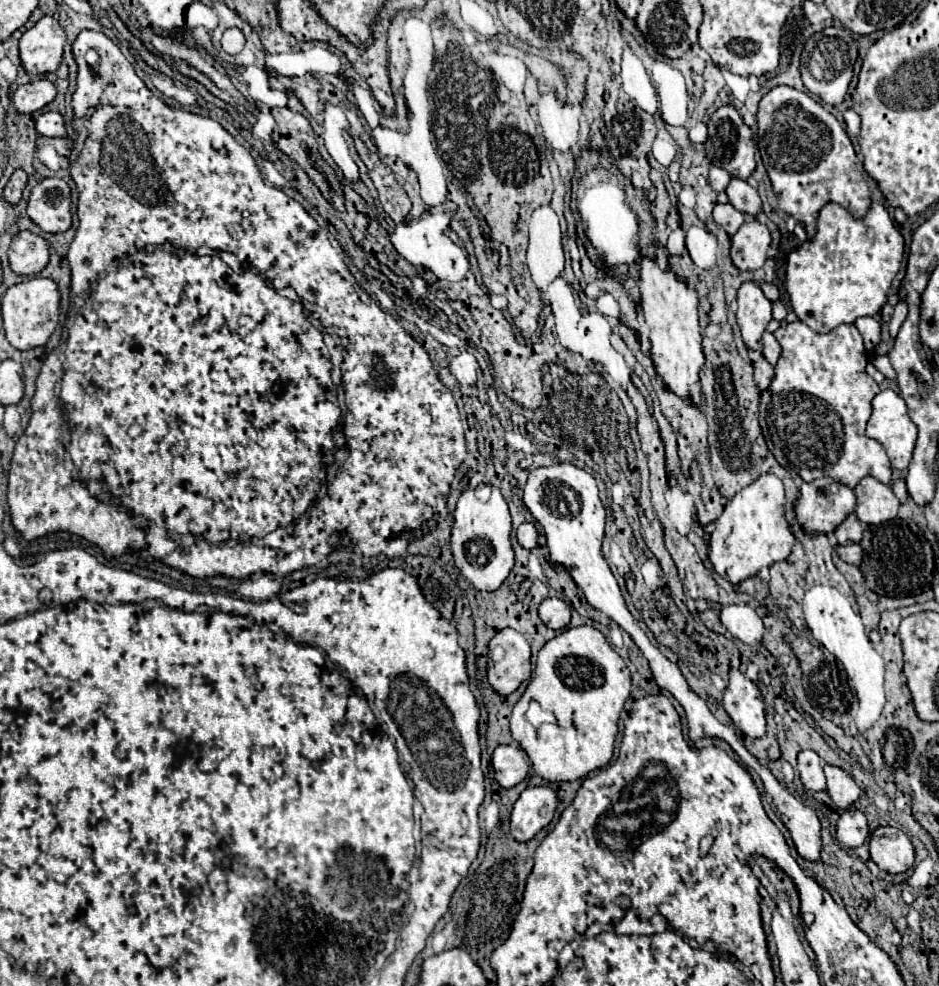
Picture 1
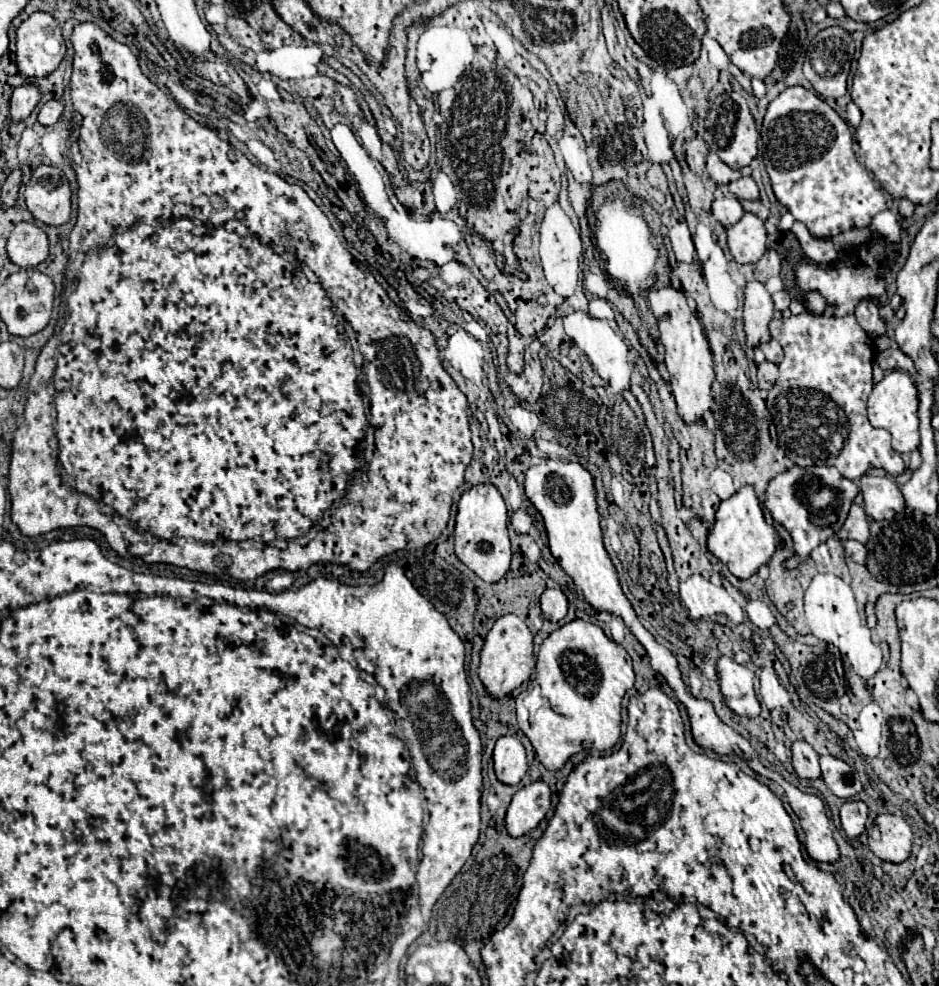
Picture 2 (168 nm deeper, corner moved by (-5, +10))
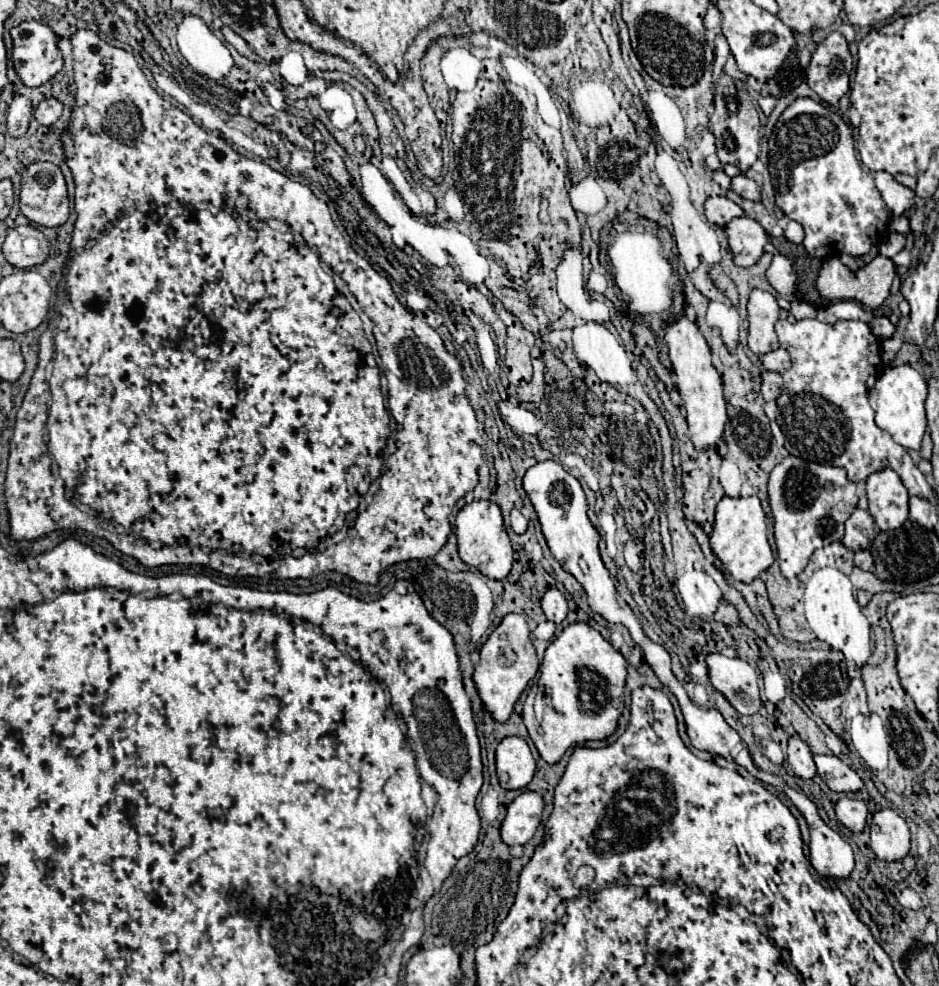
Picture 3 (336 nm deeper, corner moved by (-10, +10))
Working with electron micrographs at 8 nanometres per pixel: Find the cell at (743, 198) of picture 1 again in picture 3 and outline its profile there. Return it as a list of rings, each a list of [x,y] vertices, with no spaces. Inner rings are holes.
[[[737,175],[731,179],[731,191],[741,195],[743,199],[749,199],[749,201],[759,201],[761,195],[759,195],[759,185],[751,179],[747,179],[745,175]]]

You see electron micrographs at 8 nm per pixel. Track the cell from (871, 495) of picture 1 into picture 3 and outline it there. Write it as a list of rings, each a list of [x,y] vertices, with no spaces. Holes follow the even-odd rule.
[[[893,469],[871,473],[865,481],[869,513],[881,531],[899,529],[909,517],[909,493]]]

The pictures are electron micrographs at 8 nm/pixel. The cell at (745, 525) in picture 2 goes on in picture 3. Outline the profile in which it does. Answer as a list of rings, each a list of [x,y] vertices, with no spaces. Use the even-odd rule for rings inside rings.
[[[723,497],[715,509],[715,523],[713,533],[709,535],[713,553],[721,559],[725,569],[733,575],[735,581],[751,583],[759,577],[761,571],[769,569],[773,559],[771,547],[767,543],[767,525],[765,525],[765,513],[761,509],[759,497],[747,497],[747,499],[733,499]]]

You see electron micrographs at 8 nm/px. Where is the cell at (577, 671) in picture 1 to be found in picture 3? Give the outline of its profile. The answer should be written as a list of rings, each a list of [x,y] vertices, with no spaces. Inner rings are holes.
[[[571,623],[569,627],[565,627],[561,635],[557,635],[555,641],[545,649],[537,689],[551,689],[551,703],[557,713],[573,717],[585,715],[585,729],[577,729],[577,739],[543,739],[539,723],[535,719],[535,711],[525,711],[533,707],[523,707],[523,721],[539,755],[547,763],[557,763],[569,747],[591,739],[605,739],[615,733],[617,719],[623,711],[625,677],[627,669],[623,655],[615,651],[611,643],[601,637],[599,631],[591,629],[587,623]]]

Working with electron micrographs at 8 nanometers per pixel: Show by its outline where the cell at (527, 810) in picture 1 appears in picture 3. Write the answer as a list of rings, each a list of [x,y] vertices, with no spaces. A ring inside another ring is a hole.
[[[523,791],[509,807],[501,825],[501,839],[507,845],[525,845],[541,823],[543,797],[535,791]]]

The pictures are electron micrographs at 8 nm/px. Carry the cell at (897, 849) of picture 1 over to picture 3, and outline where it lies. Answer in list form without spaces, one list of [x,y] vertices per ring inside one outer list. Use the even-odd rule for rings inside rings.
[[[881,809],[871,819],[871,849],[883,861],[897,861],[909,853],[909,827],[893,809]]]

